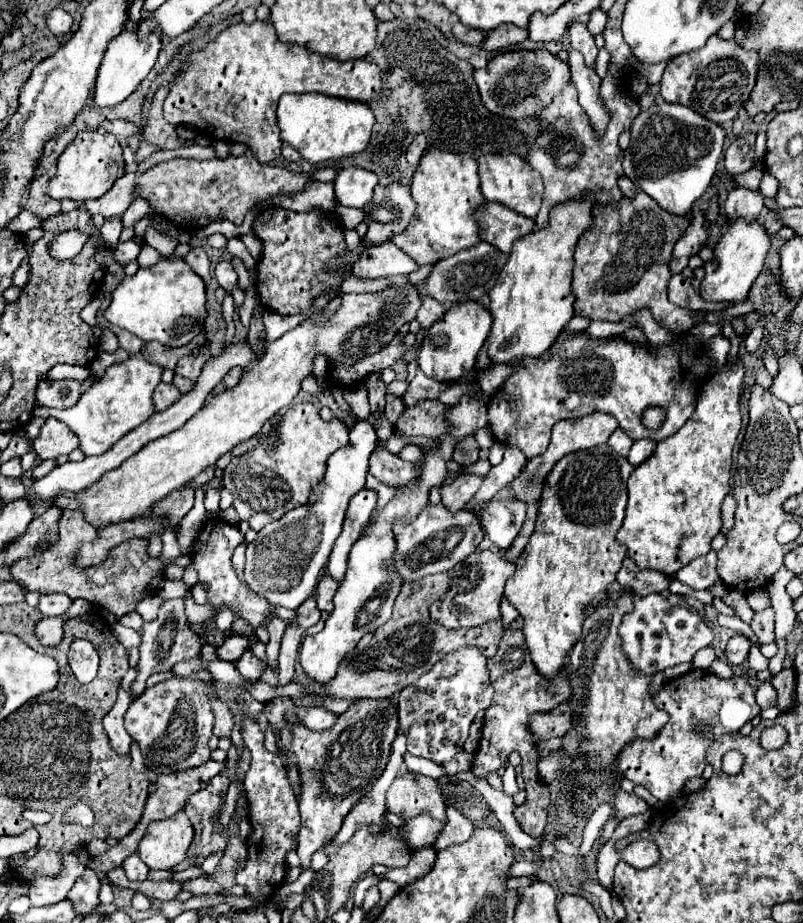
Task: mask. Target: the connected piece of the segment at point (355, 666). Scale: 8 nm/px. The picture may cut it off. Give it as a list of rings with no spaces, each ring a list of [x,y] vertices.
[[[433,574],[425,576],[423,580],[405,582],[401,588],[401,594],[395,600],[393,616],[383,626],[379,626],[373,632],[373,640],[367,648],[351,650],[335,678],[331,678],[327,684],[323,684],[323,694],[335,700],[351,700],[351,698],[397,698],[399,692],[415,682],[431,664],[435,664],[439,658],[443,658],[447,652],[453,652],[463,646],[477,646],[483,648],[483,654],[491,658],[497,652],[499,640],[503,636],[503,622],[501,620],[489,620],[481,626],[469,628],[469,630],[447,630],[443,626],[437,626],[429,618],[429,608],[435,600],[441,598],[449,590],[449,574]]]

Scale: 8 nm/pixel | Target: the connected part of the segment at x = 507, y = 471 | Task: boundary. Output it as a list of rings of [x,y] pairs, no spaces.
[[[505,448],[503,462],[497,464],[497,466],[491,466],[491,470],[483,478],[483,484],[481,484],[479,492],[475,494],[475,498],[471,498],[467,508],[473,510],[477,502],[491,500],[501,488],[511,484],[523,472],[525,464],[527,464],[527,458],[523,456],[523,452],[519,452],[517,448]]]

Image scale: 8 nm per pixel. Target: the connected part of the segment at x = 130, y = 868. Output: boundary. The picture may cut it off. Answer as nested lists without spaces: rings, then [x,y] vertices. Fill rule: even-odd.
[[[131,854],[125,862],[123,862],[123,870],[127,874],[129,880],[133,882],[141,882],[141,880],[147,880],[147,874],[149,874],[149,868],[145,862],[141,862],[141,858],[137,854]]]

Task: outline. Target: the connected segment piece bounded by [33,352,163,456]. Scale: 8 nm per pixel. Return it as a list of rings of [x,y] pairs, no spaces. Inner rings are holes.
[[[141,352],[129,356],[121,364],[111,364],[105,374],[85,390],[77,404],[67,410],[51,410],[51,408],[37,408],[33,414],[37,418],[57,418],[65,422],[79,438],[85,456],[95,456],[107,452],[117,440],[121,440],[127,432],[135,430],[143,424],[153,412],[151,396],[161,382],[163,368],[159,364],[149,362]]]

